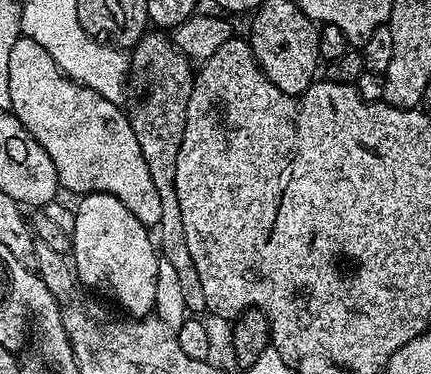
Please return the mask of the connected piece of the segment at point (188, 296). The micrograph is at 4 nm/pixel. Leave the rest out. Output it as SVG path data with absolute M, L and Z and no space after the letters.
M153 33L143 35L132 48L134 56L131 54L128 59L129 70L133 74L135 71L146 86L146 96L139 101L138 108L132 111L132 122L136 141L140 141L140 153L144 153L148 173L152 173L152 181L160 192L160 205L164 205L158 222L164 236L161 258L167 259L176 269L187 312L202 313L206 311L204 289L200 289L200 273L196 273L192 253L188 253L188 237L184 237L184 217L180 217L180 201L176 201L176 157L180 153L184 137L188 97L192 97L196 71L191 60L175 47L173 38L166 36L165 39L162 36L165 34L154 34L158 35Z

